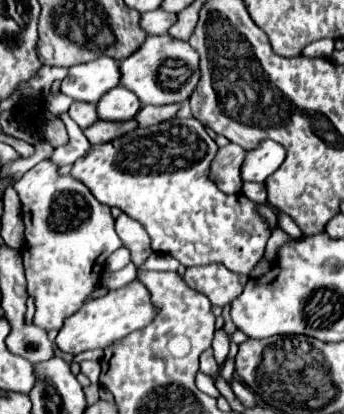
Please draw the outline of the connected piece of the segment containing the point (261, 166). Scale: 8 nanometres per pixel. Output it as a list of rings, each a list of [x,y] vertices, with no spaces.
[[[265,140],[261,148],[249,150],[245,156],[245,164],[241,166],[241,176],[247,182],[265,182],[285,160],[285,148],[281,144],[273,144]]]

